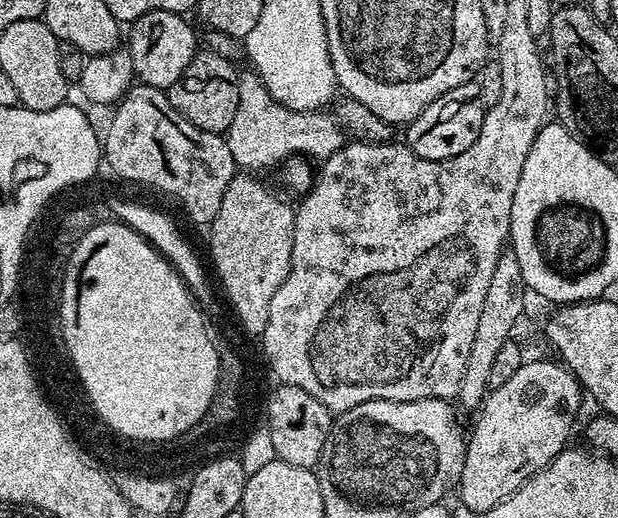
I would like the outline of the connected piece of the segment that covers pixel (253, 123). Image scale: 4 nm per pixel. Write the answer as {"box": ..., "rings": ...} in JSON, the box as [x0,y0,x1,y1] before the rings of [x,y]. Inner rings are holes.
{"box":[224,69,344,171],"rings":[[[250,69],[239,74],[238,86],[240,92],[236,113],[224,134],[228,151],[231,152],[237,168],[258,171],[254,169],[274,163],[281,164],[295,155],[325,159],[342,148],[344,133],[341,124],[331,114],[328,116],[326,112],[319,110],[297,112],[284,107],[270,97],[258,73]]]}

